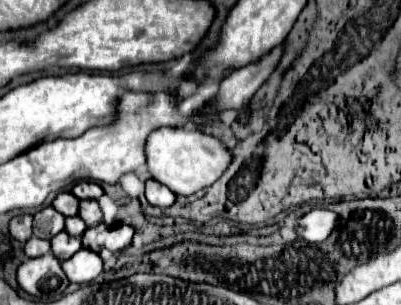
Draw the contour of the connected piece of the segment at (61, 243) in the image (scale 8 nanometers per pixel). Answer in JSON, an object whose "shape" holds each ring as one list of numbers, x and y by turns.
{"shape":[[60,232,54,238,50,238,50,246,52,246,52,254,58,260,68,260,70,256,74,256,82,248,80,238,74,238,74,236,66,234,66,232]]}

